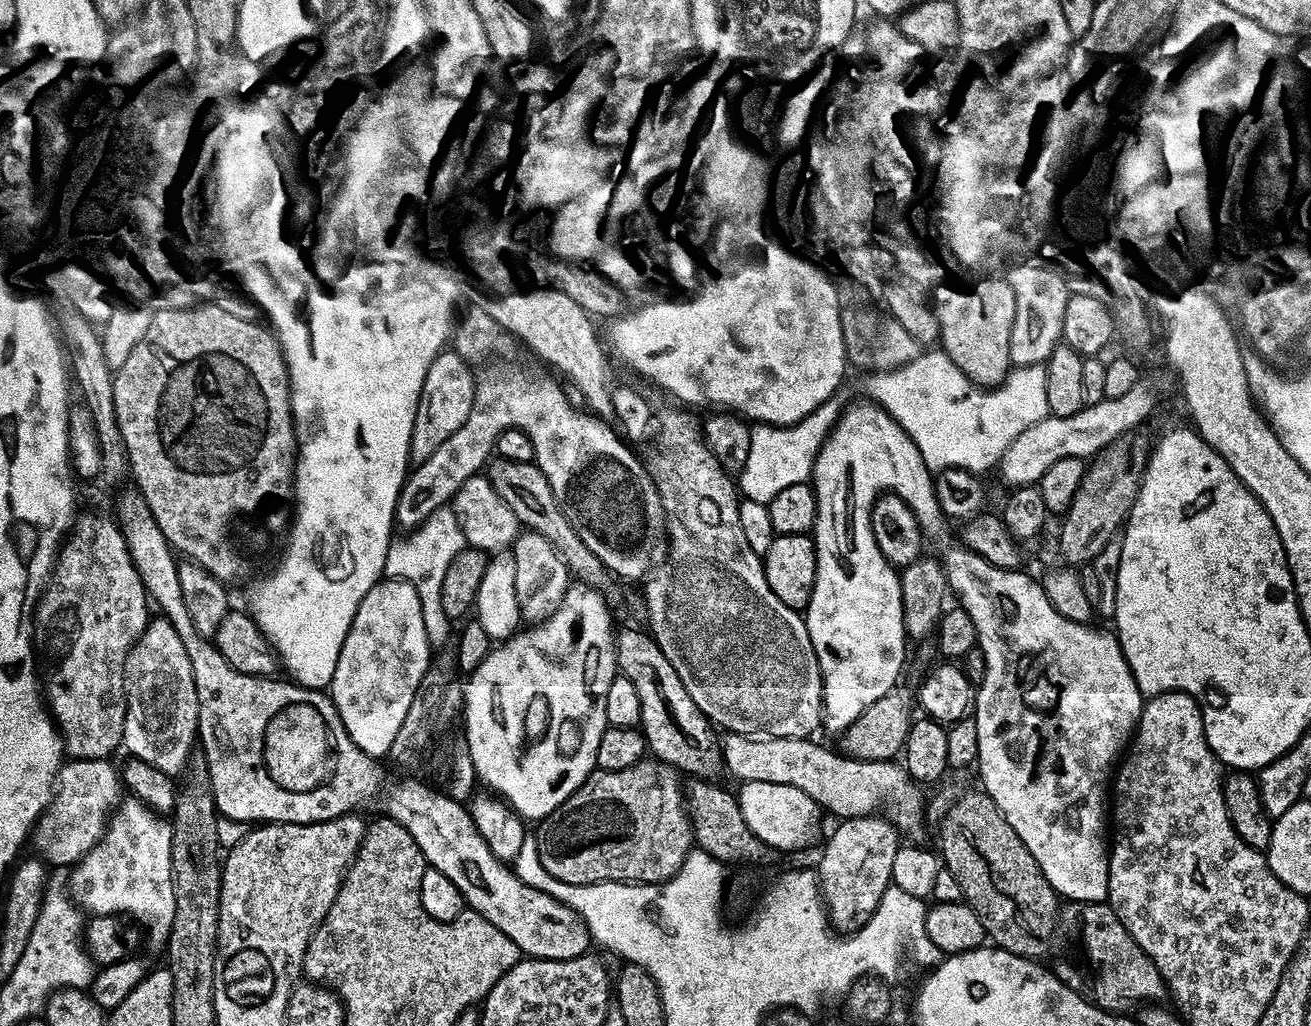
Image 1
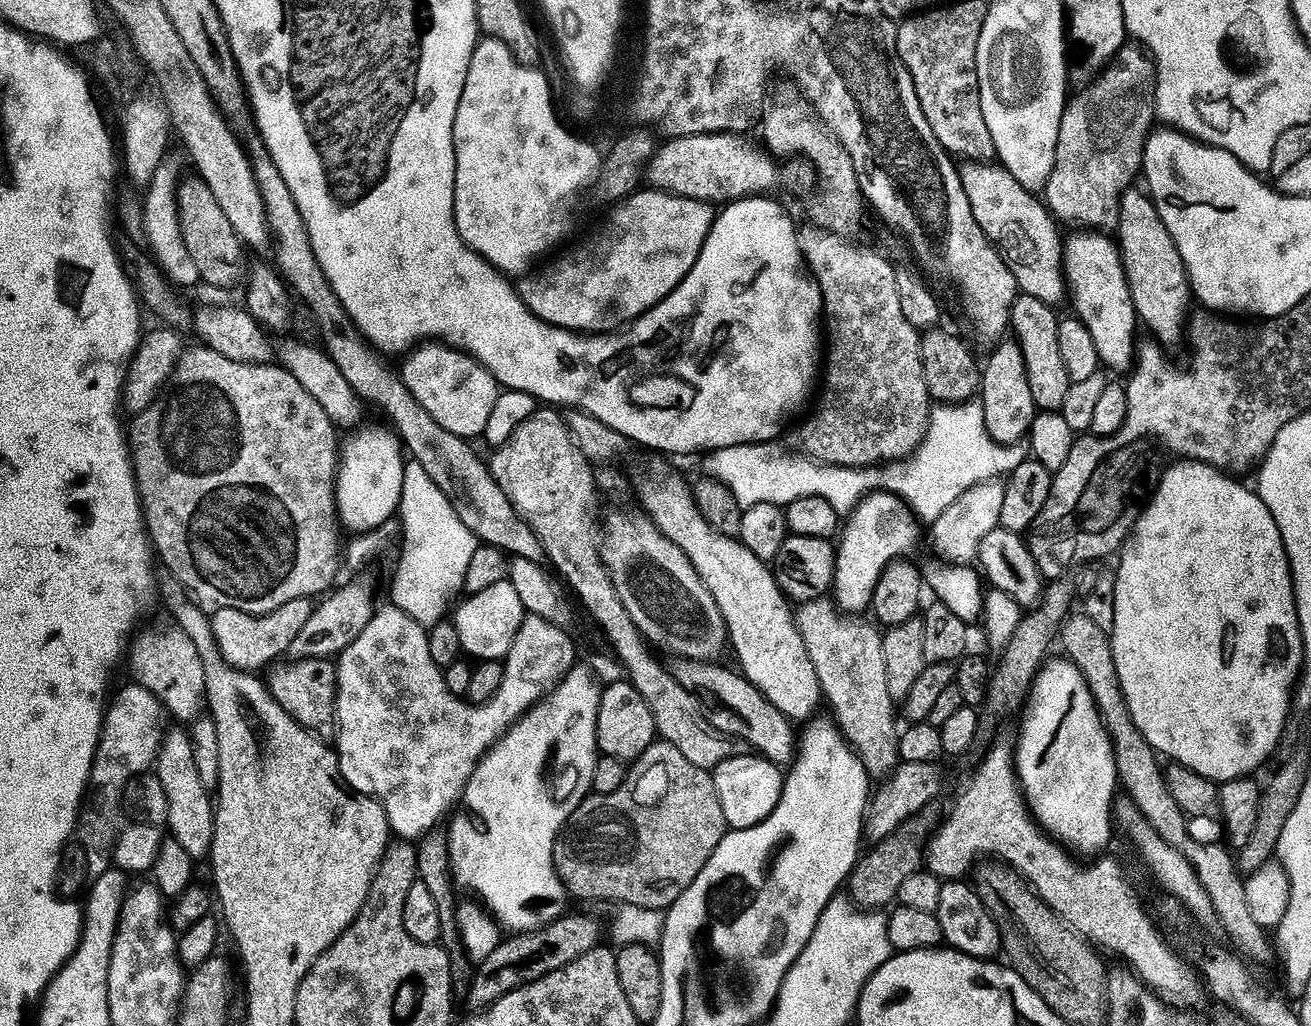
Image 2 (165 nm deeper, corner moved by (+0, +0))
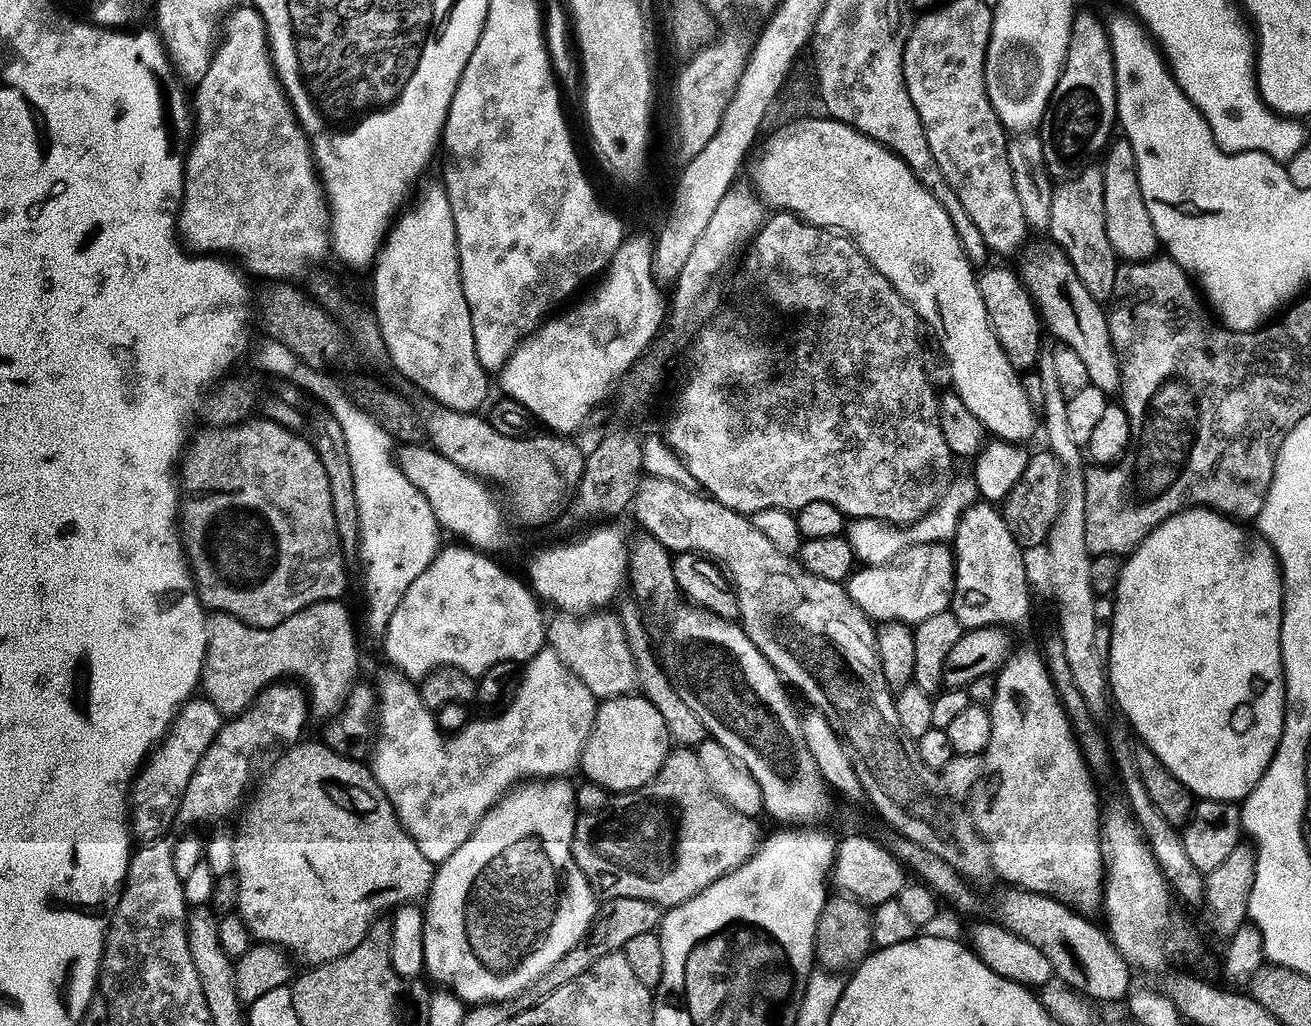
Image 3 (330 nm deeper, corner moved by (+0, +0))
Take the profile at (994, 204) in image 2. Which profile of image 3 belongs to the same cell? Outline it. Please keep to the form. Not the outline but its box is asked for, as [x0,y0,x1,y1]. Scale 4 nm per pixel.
[1018,242,1122,394]

